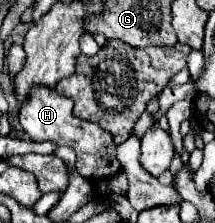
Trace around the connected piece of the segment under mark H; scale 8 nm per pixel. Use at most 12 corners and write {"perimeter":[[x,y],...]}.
{"perimeter":[[31,88],[19,124],[33,142],[73,148],[77,172],[101,180],[119,164],[111,134],[73,116],[73,102]]}

